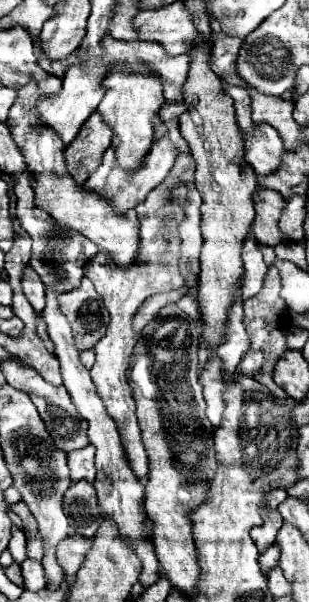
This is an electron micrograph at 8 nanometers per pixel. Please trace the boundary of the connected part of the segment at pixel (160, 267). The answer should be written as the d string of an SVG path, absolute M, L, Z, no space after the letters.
M179 155L173 169L169 171L167 179L155 187L155 191L151 191L147 195L147 199L135 207L137 217L139 217L139 255L133 267L121 269L115 263L99 263L99 255L97 253L91 261L85 263L85 275L89 271L89 279L93 281L97 293L101 295L109 315L111 315L111 323L109 329L105 333L105 337L95 345L95 355L97 361L91 367L91 379L97 385L99 397L103 399L107 413L115 419L117 429L121 433L121 443L125 449L125 455L129 459L129 465L133 469L133 473L137 475L137 479L147 477L149 467L147 467L147 453L141 441L141 429L135 417L135 401L133 401L133 391L127 379L129 367L131 367L131 357L135 353L135 343L137 343L137 335L133 331L133 317L139 309L139 305L153 293L161 293L161 291L171 291L177 287L185 287L185 279L181 275L179 269L179 251L181 251L181 241L179 241L179 221L183 221L183 209L189 205L189 201L179 201L169 189L179 185L179 177L191 167L193 159L189 159L189 155Z

